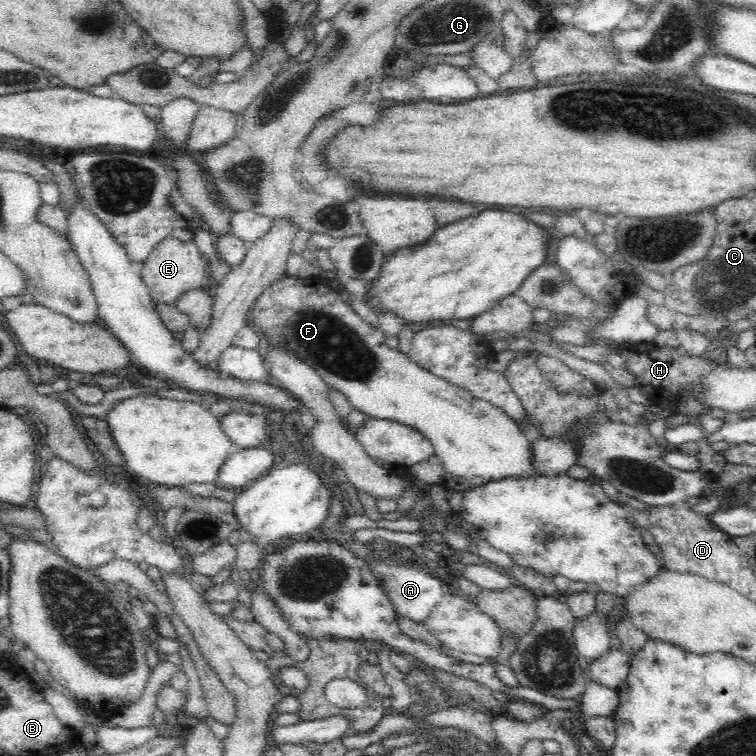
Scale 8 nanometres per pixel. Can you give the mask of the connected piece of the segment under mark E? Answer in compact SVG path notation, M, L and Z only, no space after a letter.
M166 236L154 246L148 258L137 266L144 284L149 288L149 293L156 303L162 302L170 305L183 292L206 287L204 278L206 278L207 261L199 249L198 242L199 238L182 242L173 236Z

